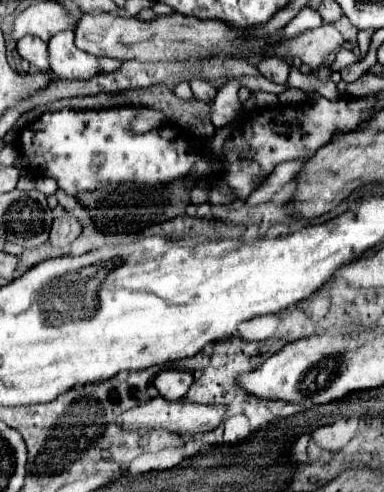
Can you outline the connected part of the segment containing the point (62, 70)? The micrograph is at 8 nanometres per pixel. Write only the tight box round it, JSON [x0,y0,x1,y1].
[47,30,103,80]

